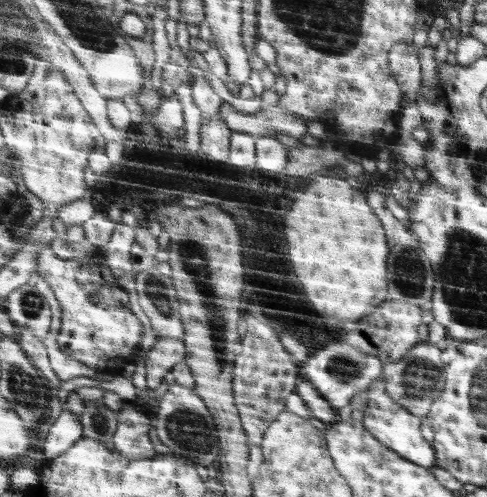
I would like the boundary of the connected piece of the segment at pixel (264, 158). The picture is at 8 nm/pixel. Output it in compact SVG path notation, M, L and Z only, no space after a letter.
M259 136L255 140L256 168L261 174L280 173L289 166L290 149L270 136Z

